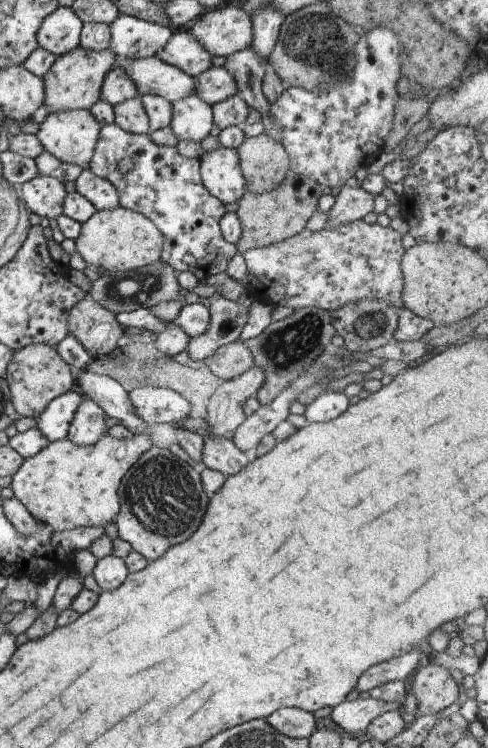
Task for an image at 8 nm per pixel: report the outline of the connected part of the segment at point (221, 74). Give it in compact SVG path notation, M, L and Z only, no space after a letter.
M212 66L193 79L196 95L210 106L237 94L234 77L224 67Z

